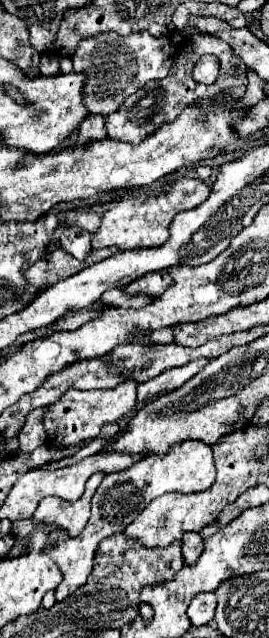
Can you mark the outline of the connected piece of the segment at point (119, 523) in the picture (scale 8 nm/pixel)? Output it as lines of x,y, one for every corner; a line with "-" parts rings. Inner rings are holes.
185,441
179,445
173,445
169,455
147,455
139,463
135,463
131,469
125,469
123,473
109,473
101,481
97,493
93,495
93,507
87,527
77,537
67,537
67,533
53,531
49,535
49,543
45,547
45,553
59,565
63,571
63,581
55,589
57,601
67,599
75,589
83,587
87,583
87,577
93,569
93,559
97,553
97,547
103,539
111,537
113,533
121,533
127,529
129,523
149,505
155,497
177,491
177,493
197,493
205,491
215,481
215,465
213,465
213,453
211,447
203,445
201,441
-
55,543
55,545
53,545

